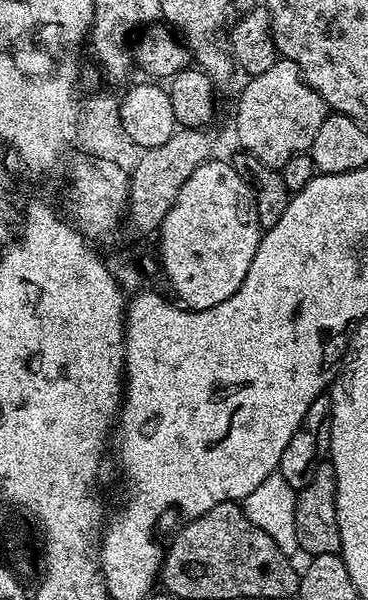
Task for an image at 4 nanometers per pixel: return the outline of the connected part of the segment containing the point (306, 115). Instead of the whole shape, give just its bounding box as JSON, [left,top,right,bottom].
[235,57,329,169]

